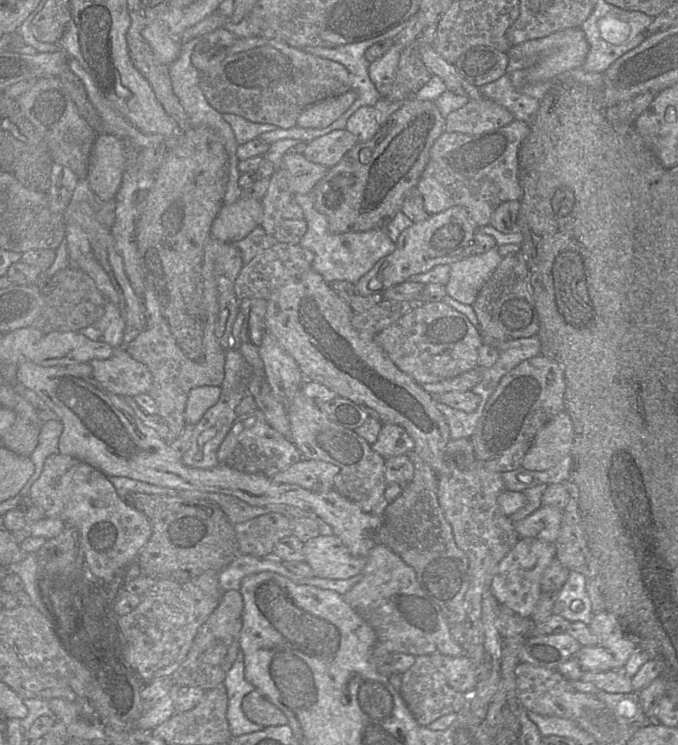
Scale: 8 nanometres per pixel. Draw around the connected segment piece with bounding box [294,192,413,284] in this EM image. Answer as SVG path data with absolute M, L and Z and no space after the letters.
M312 192L294 195L294 201L302 208L308 227L299 245L315 254L312 269L319 273L329 284L341 280L356 284L381 258L388 256L395 250L395 243L400 233L413 224L399 210L385 229L333 234L328 229L326 216L315 209Z

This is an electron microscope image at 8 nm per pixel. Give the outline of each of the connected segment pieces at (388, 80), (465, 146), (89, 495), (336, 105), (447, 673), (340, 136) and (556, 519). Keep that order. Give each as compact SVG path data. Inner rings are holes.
M393 43L383 56L370 62L368 65L369 77L381 98L385 98L391 90L400 55L404 48L405 47L402 47L399 43Z
M517 119L478 135L444 131L432 145L429 160L416 184L428 215L452 206L463 206L471 221L480 228L490 223L492 213L500 204L520 201L522 188L518 180L518 151L529 132L529 125Z
M57 453L47 457L43 471L31 486L28 496L33 504L44 510L46 517L60 519L66 526L73 526L79 530L87 575L96 582L110 582L117 572L134 563L152 534L148 517L127 505L119 497L107 476L87 463L68 455Z
M349 90L336 97L327 98L305 108L297 119L302 128L323 129L339 119L354 103L358 95Z
M433 653L430 659L453 689L465 693L475 687L477 682L475 666L465 653L458 656Z
M347 129L334 130L307 144L305 158L327 168L335 166L358 142L356 136Z
M542 505L524 519L513 522L520 538L532 537L555 543L561 528L562 510Z

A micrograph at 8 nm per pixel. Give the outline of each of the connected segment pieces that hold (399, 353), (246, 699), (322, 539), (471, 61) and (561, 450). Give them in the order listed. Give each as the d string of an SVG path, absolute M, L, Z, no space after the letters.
M439 302L418 304L375 335L393 363L419 385L454 378L479 366L480 330L461 312Z
M256 689L243 697L241 709L250 721L264 727L288 725L285 714Z
M319 535L308 540L303 552L304 561L318 578L348 579L360 574L366 565L366 558L352 556L335 535Z
M474 46L454 63L459 74L470 84L480 87L506 74L509 57L490 46Z
M563 411L549 421L535 436L522 459L521 467L546 471L570 454L573 444L573 422Z

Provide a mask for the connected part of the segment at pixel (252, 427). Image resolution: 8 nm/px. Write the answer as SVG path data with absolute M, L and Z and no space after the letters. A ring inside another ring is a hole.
M261 410L238 416L225 439L221 443L217 459L219 465L251 474L261 474L272 478L291 465L302 460L302 454L291 441L272 428Z

